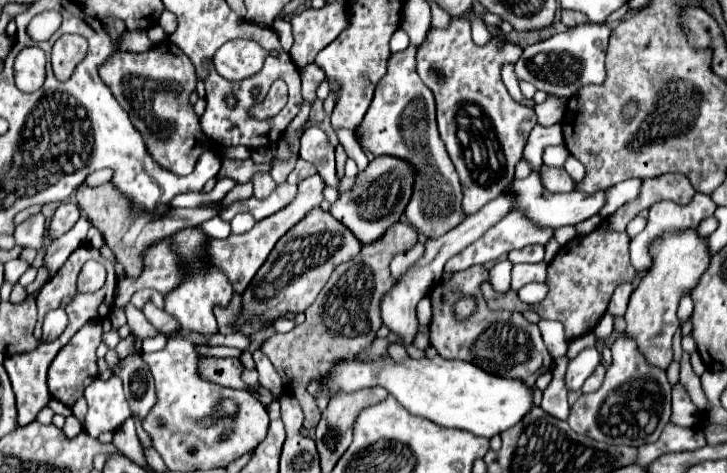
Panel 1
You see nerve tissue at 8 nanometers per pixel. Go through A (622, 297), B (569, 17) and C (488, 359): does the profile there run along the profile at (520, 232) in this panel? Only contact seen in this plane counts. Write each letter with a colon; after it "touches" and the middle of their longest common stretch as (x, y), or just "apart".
A: apart
B: apart
C: touches (469, 267)

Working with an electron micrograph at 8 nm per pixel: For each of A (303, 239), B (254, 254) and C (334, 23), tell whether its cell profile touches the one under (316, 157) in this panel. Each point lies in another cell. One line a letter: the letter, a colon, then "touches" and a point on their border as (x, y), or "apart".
A: apart
B: touches (322, 179)
C: apart

